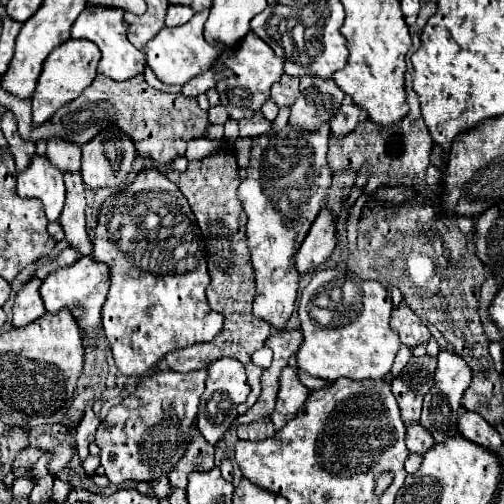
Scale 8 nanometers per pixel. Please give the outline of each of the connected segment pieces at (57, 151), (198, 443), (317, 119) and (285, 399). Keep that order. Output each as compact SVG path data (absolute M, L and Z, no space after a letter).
M59 137L47 139L47 153L49 161L57 165L61 171L79 171L81 163L81 147L71 141L63 141Z
M191 425L189 433L191 433L191 441L189 441L183 457L179 459L179 463L169 473L169 483L173 487L187 487L187 475L193 469L209 471L209 469L215 467L215 447L209 445L201 437L197 425Z
M301 77L301 95L291 107L289 123L301 131L313 131L323 121L329 121L343 103L343 89L333 79Z
M285 367L281 377L279 377L281 389L277 395L275 411L269 417L271 423L275 425L275 429L281 429L289 419L293 419L295 413L301 411L307 397L311 395L311 391L299 381L297 371L299 371L297 367Z

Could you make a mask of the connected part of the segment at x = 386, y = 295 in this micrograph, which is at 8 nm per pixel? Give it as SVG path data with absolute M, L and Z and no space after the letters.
M337 269L317 271L299 301L299 319L305 337L297 353L299 369L331 381L339 377L383 379L389 375L401 343L397 331L389 327L391 309L391 293L379 281L361 279L359 285L353 273Z

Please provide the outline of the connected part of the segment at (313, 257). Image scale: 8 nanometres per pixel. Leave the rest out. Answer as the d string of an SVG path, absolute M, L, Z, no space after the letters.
M321 211L317 215L317 219L313 221L301 247L293 255L293 261L295 261L299 275L305 275L313 269L317 269L319 265L323 265L329 259L329 255L333 253L335 243L337 241L335 241L333 217L327 211Z

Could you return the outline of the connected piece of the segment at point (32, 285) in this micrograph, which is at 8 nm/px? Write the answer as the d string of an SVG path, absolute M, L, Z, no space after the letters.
M33 277L17 293L15 305L13 305L13 325L15 327L23 327L23 325L39 319L45 313L45 305L41 301L39 287L41 287L41 279Z

